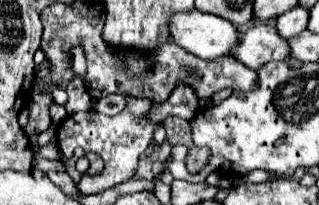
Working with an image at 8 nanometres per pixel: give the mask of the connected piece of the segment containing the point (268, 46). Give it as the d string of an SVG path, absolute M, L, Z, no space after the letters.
M258 23L240 33L240 45L232 49L232 57L250 69L260 69L268 61L280 61L290 55L288 41L282 39L274 25Z

